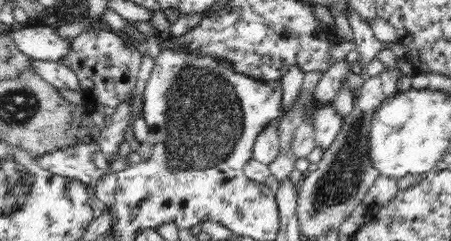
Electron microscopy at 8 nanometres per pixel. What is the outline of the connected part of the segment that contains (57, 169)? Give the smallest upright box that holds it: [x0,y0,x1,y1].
[36,143,114,193]

